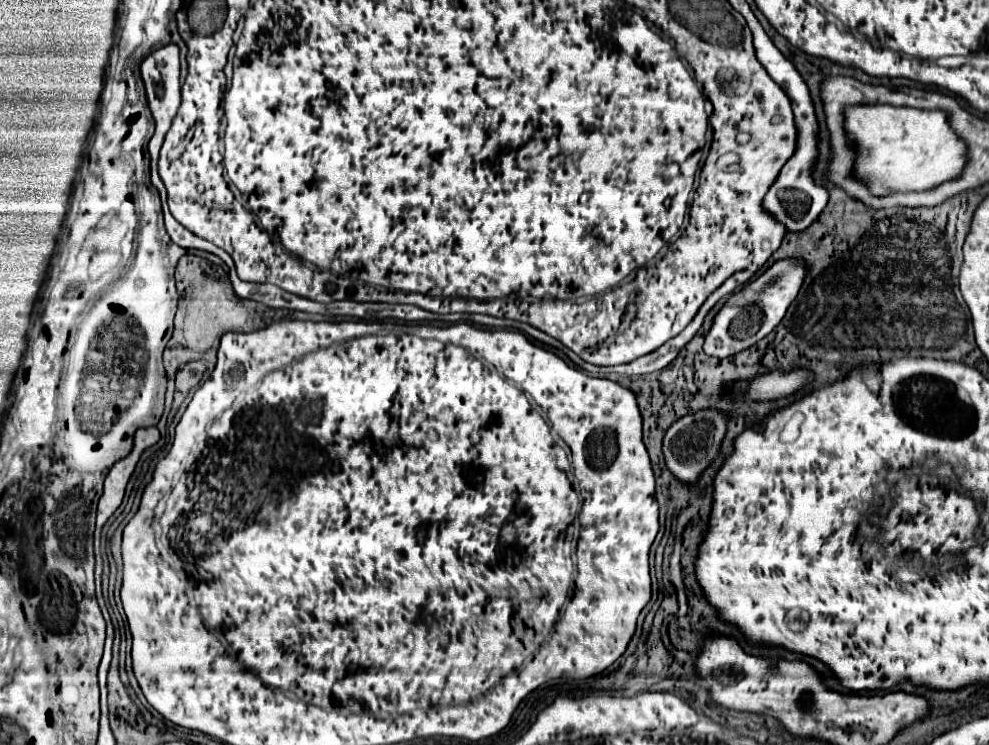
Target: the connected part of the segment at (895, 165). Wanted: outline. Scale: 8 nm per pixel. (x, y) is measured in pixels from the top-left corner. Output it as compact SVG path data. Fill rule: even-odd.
M859 105L845 111L845 125L859 147L853 175L867 181L873 195L929 189L957 177L965 165L965 143L949 129L945 111Z

